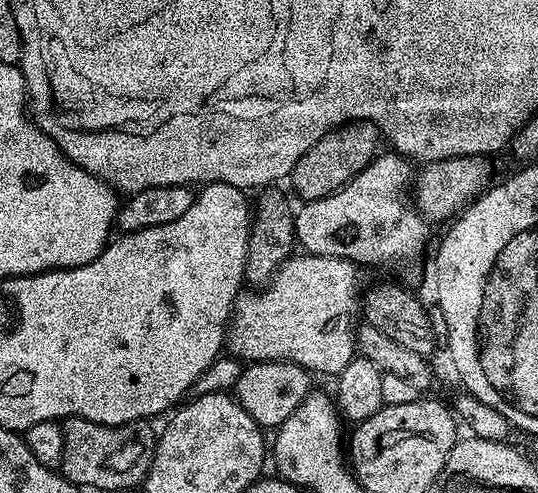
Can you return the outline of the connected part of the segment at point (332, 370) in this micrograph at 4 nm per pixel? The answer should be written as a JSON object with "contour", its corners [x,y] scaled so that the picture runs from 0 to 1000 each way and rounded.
{"contour":[[[541,517],[500,576],[485,588],[452,590],[437,609],[435,639],[428,643],[424,667],[426,720],[476,738],[554,738],[578,759],[600,755],[613,767],[626,765],[662,720],[662,651],[669,641],[669,602],[675,598],[673,560],[665,552],[671,552],[667,538],[636,519]]]}

